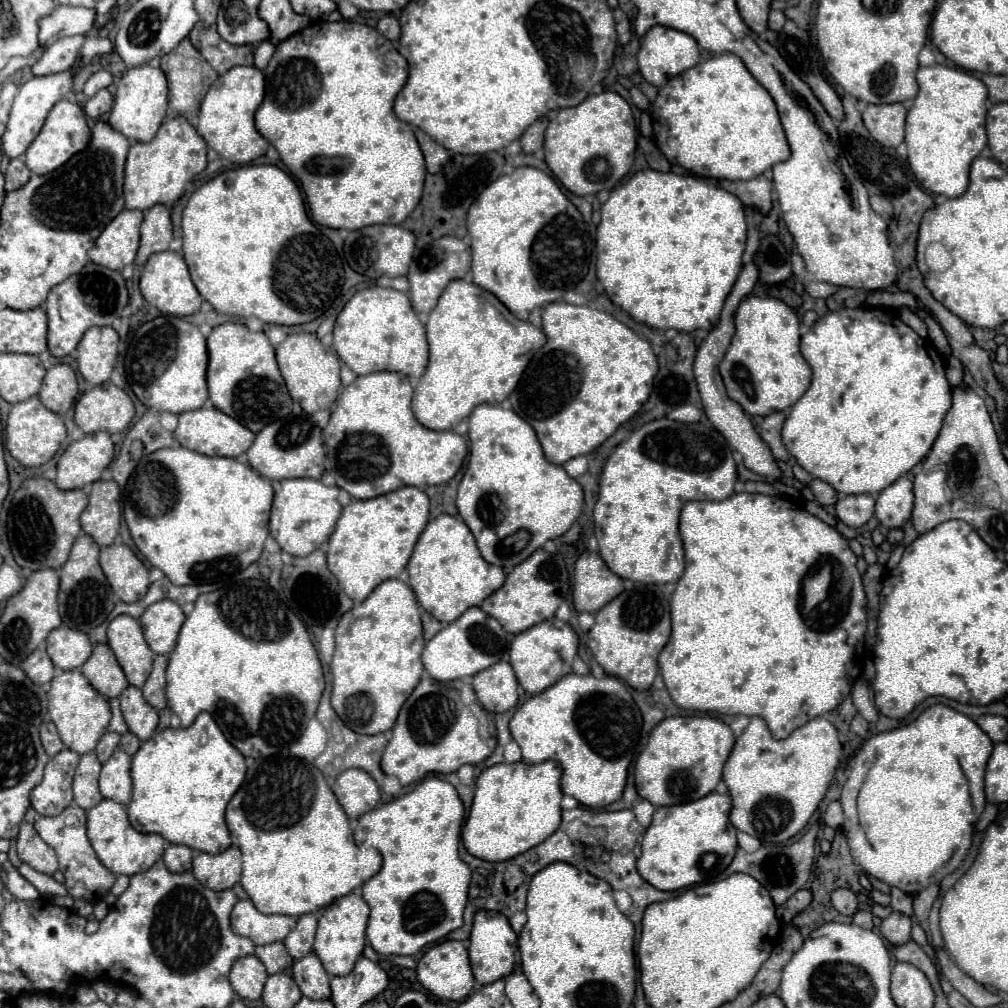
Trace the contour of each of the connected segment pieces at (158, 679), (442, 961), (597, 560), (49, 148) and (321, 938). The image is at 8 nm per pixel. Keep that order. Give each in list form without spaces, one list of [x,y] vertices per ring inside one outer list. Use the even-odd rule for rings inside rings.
[[[156,656],[154,658],[154,670],[152,670],[150,678],[146,680],[146,684],[142,686],[142,694],[148,700],[148,704],[152,704],[158,710],[167,706],[166,676],[164,676],[166,666],[168,666],[166,656]]]
[[[444,940],[430,946],[416,966],[417,980],[440,1000],[464,1000],[472,992],[475,979],[468,962],[468,950],[458,940]]]
[[[582,552],[574,566],[572,598],[576,612],[596,614],[604,604],[624,590],[624,582],[616,576],[596,552]]]
[[[58,100],[54,104],[54,108],[50,110],[40,134],[34,138],[34,142],[28,146],[28,150],[24,154],[26,166],[34,174],[48,174],[48,172],[60,168],[60,164],[68,162],[72,154],[84,150],[88,144],[88,136],[90,136],[90,128],[88,128],[84,110],[70,100]]]
[[[356,892],[346,894],[332,902],[324,914],[318,920],[316,940],[314,940],[314,952],[318,954],[320,962],[324,964],[326,972],[332,976],[346,976],[352,972],[354,962],[362,956],[362,950],[366,946],[366,922],[368,922],[368,904],[364,898]]]

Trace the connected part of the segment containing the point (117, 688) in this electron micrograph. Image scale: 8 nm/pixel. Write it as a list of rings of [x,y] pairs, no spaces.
[[[96,644],[92,656],[84,662],[82,674],[106,698],[116,698],[128,686],[128,680],[108,644]]]

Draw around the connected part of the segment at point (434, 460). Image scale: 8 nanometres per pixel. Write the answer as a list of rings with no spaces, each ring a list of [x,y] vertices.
[[[339,356],[338,362],[341,388],[336,404],[326,408],[330,422],[324,428],[328,458],[336,466],[332,468],[336,484],[354,498],[374,498],[402,486],[432,486],[452,480],[468,454],[466,440],[450,430],[428,430],[414,418],[408,376],[398,372],[354,374]]]

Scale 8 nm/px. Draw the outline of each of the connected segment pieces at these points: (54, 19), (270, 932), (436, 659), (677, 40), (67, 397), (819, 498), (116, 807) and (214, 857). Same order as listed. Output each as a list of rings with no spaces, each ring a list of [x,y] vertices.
[[[58,6],[48,16],[38,20],[38,40],[42,48],[54,44],[60,38],[86,34],[94,28],[96,14],[86,8],[72,8],[72,6]]]
[[[238,900],[230,914],[230,922],[236,934],[250,938],[254,944],[280,942],[296,926],[292,916],[258,912],[252,900]]]
[[[472,606],[458,620],[444,626],[432,640],[424,644],[422,664],[434,680],[450,682],[456,678],[474,676],[476,672],[496,664],[502,652],[504,652],[502,640],[488,628],[488,614],[482,608]]]
[[[652,26],[646,36],[641,40],[640,48],[636,54],[638,71],[646,82],[658,88],[664,86],[672,76],[692,68],[700,60],[700,48],[696,40],[680,30],[666,28],[666,26]]]
[[[56,364],[52,366],[42,382],[42,388],[38,392],[40,402],[56,412],[56,414],[64,414],[76,400],[78,396],[78,382],[76,382],[76,374],[68,364]]]
[[[818,478],[810,482],[810,490],[814,492],[816,502],[820,506],[830,506],[830,504],[836,504],[836,500],[838,500],[838,492],[830,484],[826,484],[826,482],[818,480]]]
[[[102,800],[98,806],[88,810],[88,840],[96,850],[100,862],[114,874],[138,874],[146,872],[156,860],[162,858],[164,838],[158,834],[144,834],[130,826],[126,808],[114,800]]]
[[[230,846],[220,854],[200,852],[194,858],[194,876],[210,890],[228,890],[240,880],[242,856],[238,846]]]

